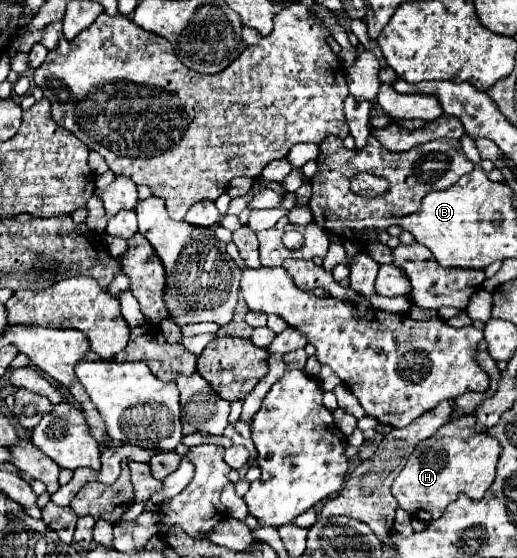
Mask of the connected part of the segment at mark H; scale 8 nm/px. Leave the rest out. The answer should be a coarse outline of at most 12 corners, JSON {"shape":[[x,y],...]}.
{"shape":[[473,415],[437,429],[391,491],[413,519],[491,487],[501,445]]}

